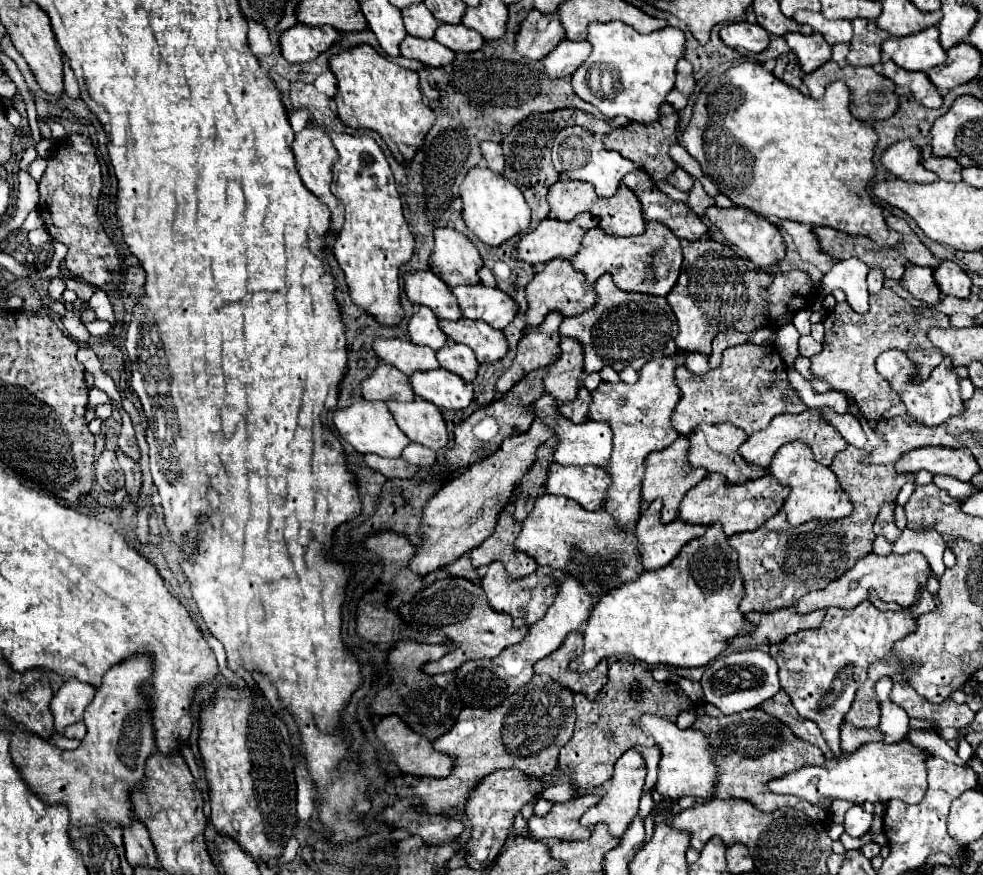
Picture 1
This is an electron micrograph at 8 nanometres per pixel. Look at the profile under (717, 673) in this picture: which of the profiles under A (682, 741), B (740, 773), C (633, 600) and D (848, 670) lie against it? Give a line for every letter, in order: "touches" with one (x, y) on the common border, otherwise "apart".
A: apart
B: touches (729, 714)
C: touches (713, 659)
D: touches (778, 668)

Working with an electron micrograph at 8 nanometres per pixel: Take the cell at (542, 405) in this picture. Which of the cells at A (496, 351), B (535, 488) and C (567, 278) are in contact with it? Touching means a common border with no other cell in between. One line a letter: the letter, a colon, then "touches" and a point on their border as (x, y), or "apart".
A: apart
B: touches (555, 449)
C: apart

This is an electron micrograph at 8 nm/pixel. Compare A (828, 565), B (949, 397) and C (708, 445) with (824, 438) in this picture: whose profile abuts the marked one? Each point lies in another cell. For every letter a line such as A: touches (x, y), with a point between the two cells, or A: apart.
A: touches (837, 453)
B: apart
C: touches (745, 459)

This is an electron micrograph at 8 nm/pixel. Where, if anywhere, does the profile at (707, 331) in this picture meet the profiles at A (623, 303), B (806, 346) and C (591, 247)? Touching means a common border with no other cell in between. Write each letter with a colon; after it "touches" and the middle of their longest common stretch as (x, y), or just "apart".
A: touches (676, 323)
B: apart
C: touches (680, 269)

